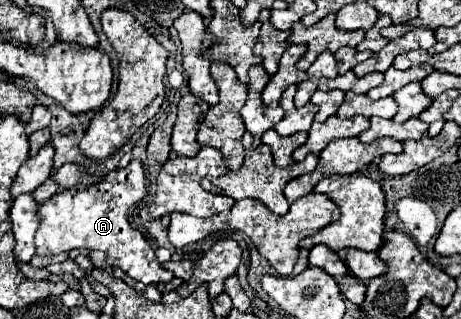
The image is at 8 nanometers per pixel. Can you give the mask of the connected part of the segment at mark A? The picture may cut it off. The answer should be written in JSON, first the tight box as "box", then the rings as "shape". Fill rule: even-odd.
{"box":[36,160,174,284],"shape":[[[132,160],[126,168],[108,172],[108,176],[102,182],[92,184],[92,186],[88,186],[84,190],[62,190],[62,192],[56,192],[52,198],[48,198],[44,204],[40,204],[40,210],[38,210],[42,220],[40,220],[40,226],[38,226],[38,232],[36,232],[36,254],[52,256],[52,254],[70,252],[74,248],[102,250],[102,252],[108,254],[108,264],[122,268],[132,280],[138,280],[142,284],[170,282],[174,278],[174,274],[160,266],[152,246],[146,240],[146,236],[142,232],[134,230],[130,226],[130,222],[128,222],[128,208],[134,202],[142,200],[144,196],[146,196],[146,176],[142,174],[142,160]]]}

